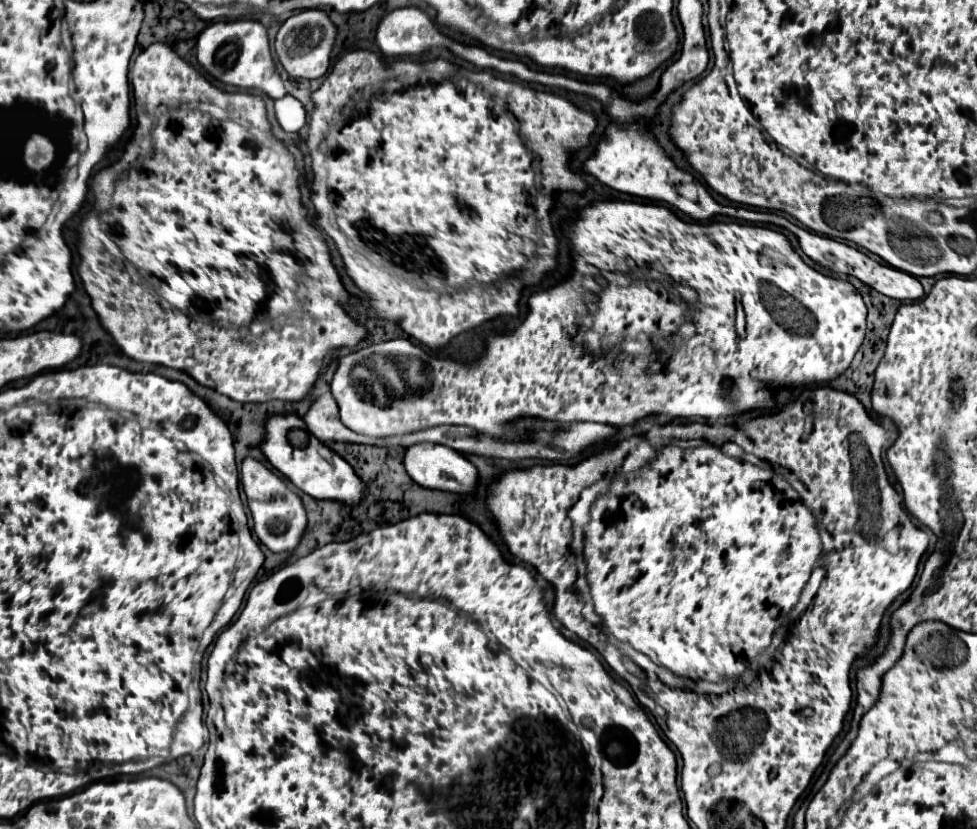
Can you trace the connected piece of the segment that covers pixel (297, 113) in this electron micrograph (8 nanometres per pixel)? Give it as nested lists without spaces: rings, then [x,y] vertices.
[[[286,95],[286,97],[278,99],[274,103],[274,111],[276,111],[276,119],[278,119],[280,127],[288,133],[300,131],[300,127],[306,123],[304,105],[298,99],[294,99],[292,95]]]

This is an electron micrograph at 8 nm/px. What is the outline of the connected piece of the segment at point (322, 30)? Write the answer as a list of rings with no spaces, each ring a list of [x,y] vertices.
[[[306,9],[288,17],[276,35],[276,55],[286,73],[294,79],[318,79],[330,67],[330,51],[336,39],[336,27],[320,9]]]

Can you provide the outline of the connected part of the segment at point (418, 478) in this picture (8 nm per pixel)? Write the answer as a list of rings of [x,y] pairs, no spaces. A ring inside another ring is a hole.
[[[416,443],[406,449],[404,455],[404,467],[406,473],[422,487],[428,489],[440,489],[450,493],[470,493],[476,487],[478,471],[476,467],[460,453],[444,447],[444,445],[430,445],[430,443]]]

